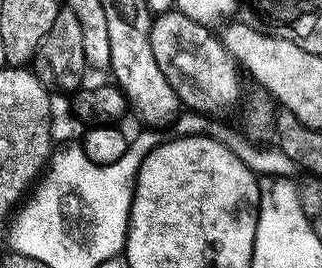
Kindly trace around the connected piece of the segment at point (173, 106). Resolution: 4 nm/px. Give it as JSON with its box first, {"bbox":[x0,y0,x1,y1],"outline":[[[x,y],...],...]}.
{"bbox":[108,22,180,126],"outline":[[[108,22],[108,41],[112,44],[109,73],[120,87],[131,111],[135,110],[150,126],[166,126],[180,111],[180,103],[172,84],[164,80],[156,56],[152,56],[150,24]]]}

